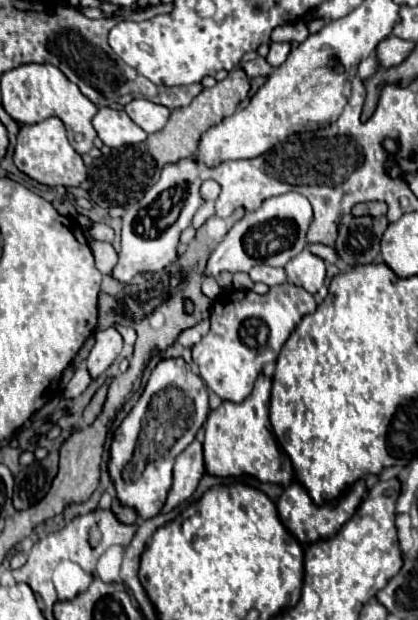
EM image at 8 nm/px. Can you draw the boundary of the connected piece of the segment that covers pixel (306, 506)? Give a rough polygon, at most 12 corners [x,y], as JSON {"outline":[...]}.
{"outline":[[292,481],[278,499],[284,527],[310,545],[336,535],[366,495],[356,481],[330,505],[314,505]]}

